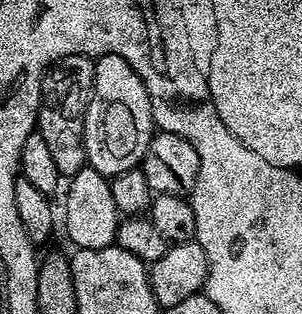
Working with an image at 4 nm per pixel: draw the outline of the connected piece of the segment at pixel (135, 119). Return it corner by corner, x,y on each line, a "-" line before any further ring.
104,55
94,61
94,88
90,90
90,106
84,123
84,147
89,168
100,171
100,175
111,178
129,169
137,169
148,151
150,138
156,132
154,116
150,110
152,95
146,90
146,82
120,55

